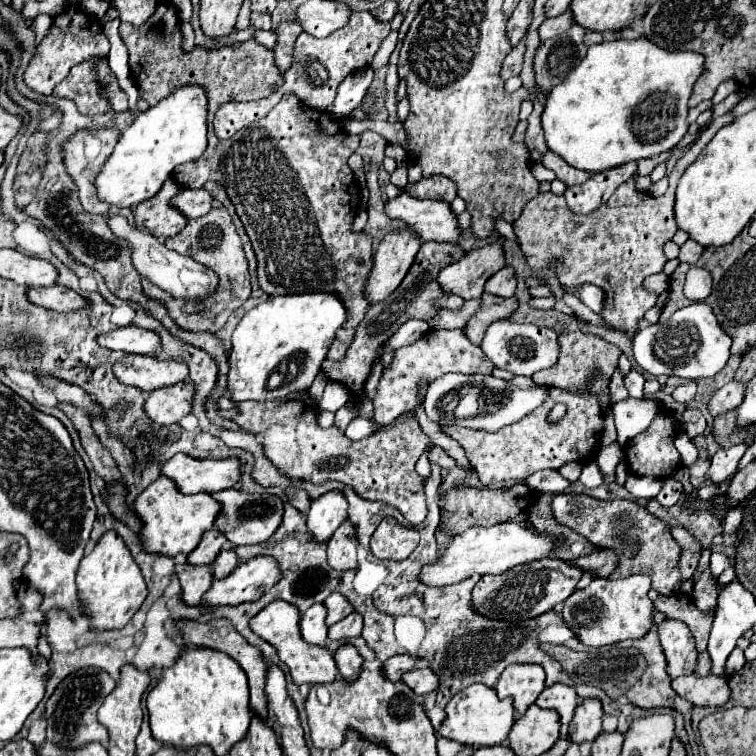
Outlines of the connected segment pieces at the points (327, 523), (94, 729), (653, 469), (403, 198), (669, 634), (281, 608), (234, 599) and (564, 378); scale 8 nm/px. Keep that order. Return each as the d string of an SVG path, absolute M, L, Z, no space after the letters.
M329 491L311 503L307 531L317 543L329 541L333 531L347 519L347 499L339 491Z
M85 667L67 675L47 701L47 741L55 741L69 749L85 745L87 741L107 743L107 729L97 721L97 709L111 689L115 689L115 681L109 673L97 667Z
M661 409L653 425L623 447L629 471L639 477L651 475L657 479L667 479L667 475L673 475L681 467L681 455L673 445L675 435L677 429L671 413Z
M407 191L385 203L385 213L391 219L403 221L421 241L457 243L461 231L457 229L457 215L451 213L449 203L415 199Z
M663 621L657 627L659 641L667 659L667 673L671 679L681 675L691 675L697 669L695 641L691 641L691 631L681 621Z
M273 601L271 605L267 605L261 613L257 613L249 627L251 631L261 637L263 641L271 643L279 655L279 659L289 667L289 675L293 679L295 685L323 685L323 683L331 683L337 679L337 665L333 655L329 653L327 647L315 647L315 645L307 645L301 637L299 637L299 611L293 605L287 605L287 601Z
M255 557L247 565L237 565L225 579L213 581L203 597L203 613L215 607L239 605L245 601L257 601L261 593L269 591L279 581L275 561L269 557Z
M561 333L559 335L559 359L553 367L537 371L531 375L531 379L537 385L555 385L555 387L563 387L563 389L583 389L587 385L587 377L597 369L599 375L595 377L591 391L599 397L599 401L603 410L608 406L609 401L609 379L613 375L613 371L617 369L617 361L619 361L621 349L595 337L595 335L585 335L585 333Z

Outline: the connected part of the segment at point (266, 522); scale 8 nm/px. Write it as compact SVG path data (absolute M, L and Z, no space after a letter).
M225 489L211 493L213 499L221 503L219 517L215 519L215 527L227 537L231 545L253 545L253 543L263 543L275 529L281 525L281 515L283 515L283 503L279 497L273 495L251 495L251 493L241 493L237 489Z

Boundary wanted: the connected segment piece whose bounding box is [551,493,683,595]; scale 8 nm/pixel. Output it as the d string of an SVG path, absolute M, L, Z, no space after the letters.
M561 493L553 497L551 511L557 523L567 525L575 533L583 535L589 543L599 549L613 549L619 565L609 575L609 579L623 579L635 573L643 573L651 577L653 589L663 595L677 593L683 579L679 573L679 555L681 547L671 535L671 525L635 501L617 499L615 507L607 507L607 501L599 501L587 495L571 495Z

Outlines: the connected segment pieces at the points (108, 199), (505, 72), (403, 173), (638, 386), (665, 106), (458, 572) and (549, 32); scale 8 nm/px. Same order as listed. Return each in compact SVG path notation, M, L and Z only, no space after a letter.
M187 85L183 89L175 89L175 93L169 95L167 99L159 101L159 105L149 107L145 113L139 113L135 123L123 131L111 157L101 165L101 169L93 181L93 185L97 189L97 197L99 197L99 201L105 201L109 205L135 207L135 205L151 199L163 187L163 183L167 181L167 177L171 175L171 171L177 165L199 159L199 155L203 155L205 147L207 147L207 97L205 97L203 87Z
M521 41L517 47L511 49L511 53L505 57L503 67L501 67L501 77L509 79L513 75L521 73L521 65L523 65L523 53L525 53L525 43Z
M397 167L397 169L391 173L389 181L391 181L395 187L399 187L399 191L403 191L403 189L407 187L407 169L405 169L405 167Z
M633 368L624 378L624 384L629 396L634 398L641 398L643 396L645 382L645 378Z
M645 37L635 41L615 39L593 45L585 59L549 93L545 101L541 125L547 149L563 157L571 167L587 173L603 173L611 167L655 157L673 149L687 133L687 101L701 69L703 55L691 51L665 51Z
M509 521L499 523L493 527L471 527L451 539L451 543L439 553L435 563L423 565L419 573L419 583L427 587L445 587L469 579L473 575L487 575L487 573L503 573L519 563L535 561L549 557L553 553L555 539L541 535L539 531L531 531L523 525L523 521Z
M569 11L563 13L563 15L559 15L559 17L555 17L555 19L551 19L551 21L545 21L545 23L539 27L539 39L545 41L545 39L551 39L551 37L557 37L559 33L567 31L571 23L573 23L573 21L571 21L571 13L569 13Z

